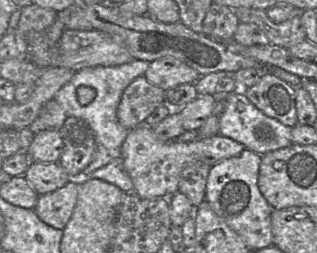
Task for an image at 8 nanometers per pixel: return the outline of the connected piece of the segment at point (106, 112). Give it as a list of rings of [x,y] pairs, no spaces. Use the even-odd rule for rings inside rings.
[[[134,59],[129,63],[118,66],[83,68],[75,72],[71,80],[55,94],[54,99],[62,107],[67,118],[77,117],[85,121],[95,137],[96,153],[94,159],[81,172],[81,177],[87,177],[97,169],[120,157],[121,147],[130,131],[119,123],[117,108],[124,90],[136,78],[144,76],[150,63]],[[80,86],[89,87],[96,91],[94,99],[87,105],[81,105],[78,101],[77,88]]]

